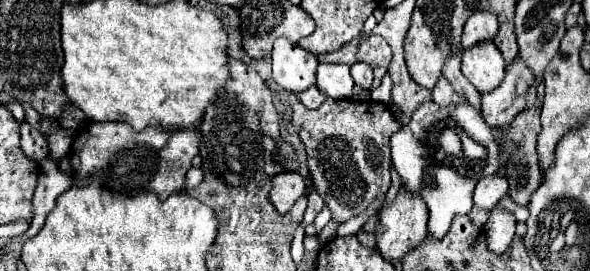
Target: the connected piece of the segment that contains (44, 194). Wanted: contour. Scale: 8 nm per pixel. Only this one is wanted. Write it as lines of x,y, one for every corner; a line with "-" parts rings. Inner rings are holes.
46,156
40,162
40,176
34,192
34,220
30,222
30,230
22,238
32,238
34,234
38,234
38,230
44,226
46,214
54,208
56,198
70,186
72,186
72,176
62,172
58,168
58,162

